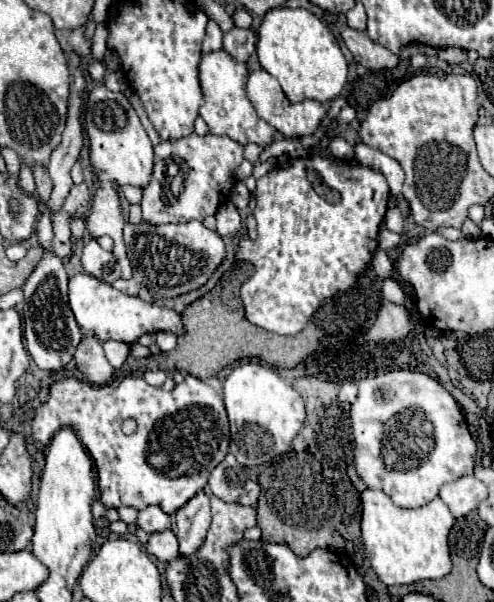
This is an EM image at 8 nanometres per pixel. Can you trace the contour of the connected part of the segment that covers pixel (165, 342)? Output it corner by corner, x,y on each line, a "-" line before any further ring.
158,333
156,345
160,347
160,351
172,351
176,347
176,335
174,333

